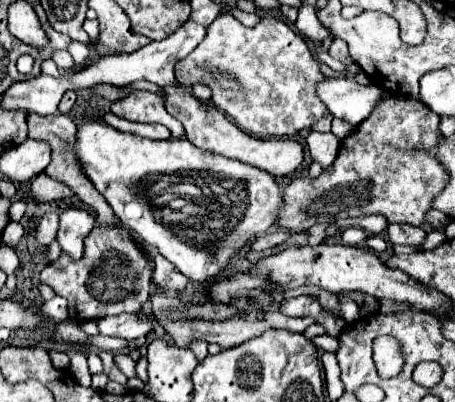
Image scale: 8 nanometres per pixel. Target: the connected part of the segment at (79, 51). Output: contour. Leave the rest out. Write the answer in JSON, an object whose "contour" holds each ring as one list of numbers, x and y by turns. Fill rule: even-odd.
{"contour":[[71,42,69,54,73,56,73,60,75,60,79,66,83,66,83,64,87,62,87,58,89,58,89,48,87,48,85,44,81,44,81,42]]}

